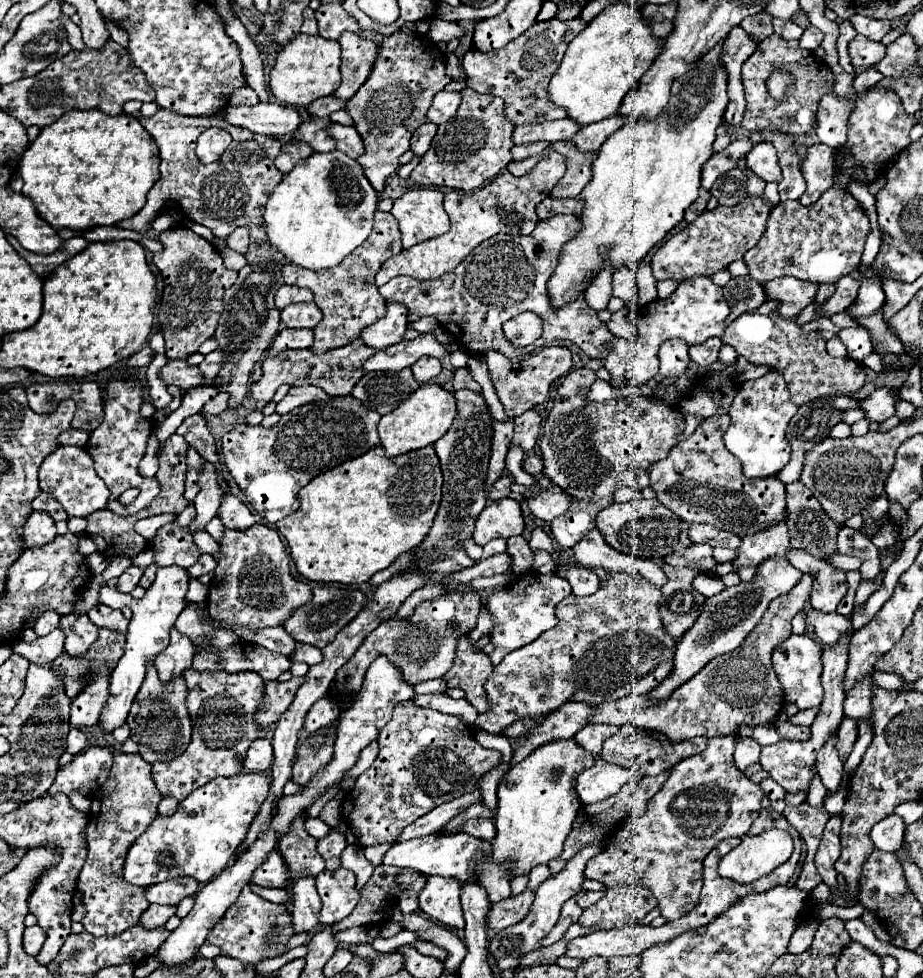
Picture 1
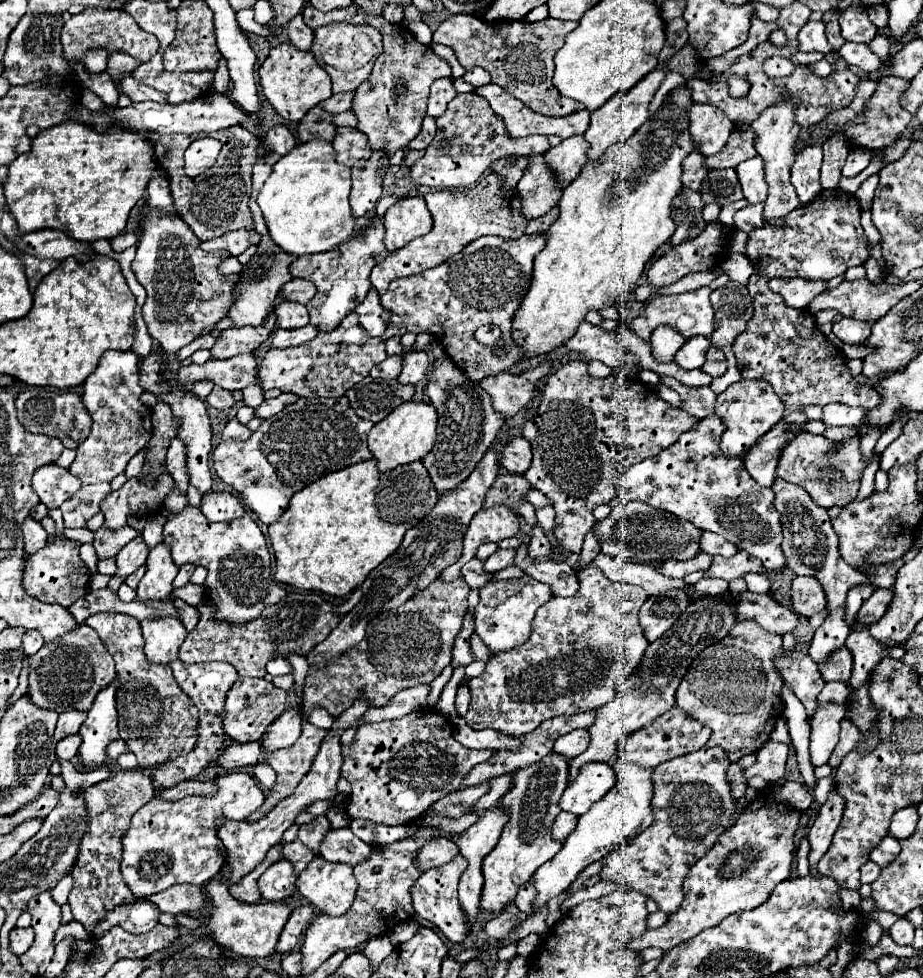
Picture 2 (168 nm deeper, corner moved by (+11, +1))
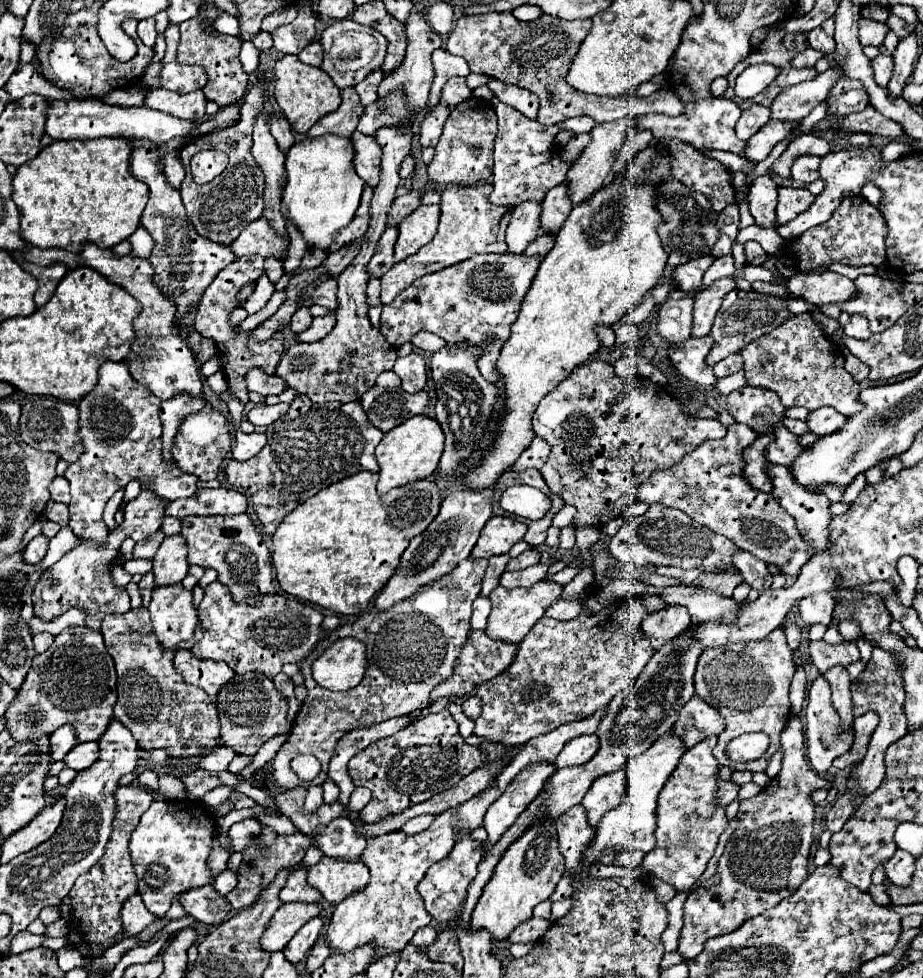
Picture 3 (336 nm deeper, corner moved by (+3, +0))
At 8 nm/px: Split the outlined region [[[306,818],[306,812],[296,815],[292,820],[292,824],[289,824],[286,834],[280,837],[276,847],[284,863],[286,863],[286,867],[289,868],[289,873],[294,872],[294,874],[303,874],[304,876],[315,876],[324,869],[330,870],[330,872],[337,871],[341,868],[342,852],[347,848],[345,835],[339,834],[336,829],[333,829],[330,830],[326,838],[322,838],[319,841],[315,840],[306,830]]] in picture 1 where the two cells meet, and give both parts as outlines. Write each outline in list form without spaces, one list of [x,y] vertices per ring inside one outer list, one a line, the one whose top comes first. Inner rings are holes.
[[[307,813],[296,815],[286,834],[280,837],[277,851],[289,868],[289,873],[315,876],[325,869],[325,860],[318,853],[318,840],[305,827]]]
[[[336,829],[330,830],[326,838],[319,840],[317,848],[325,860],[325,869],[334,872],[341,868],[342,852],[347,848],[345,835],[339,834]]]

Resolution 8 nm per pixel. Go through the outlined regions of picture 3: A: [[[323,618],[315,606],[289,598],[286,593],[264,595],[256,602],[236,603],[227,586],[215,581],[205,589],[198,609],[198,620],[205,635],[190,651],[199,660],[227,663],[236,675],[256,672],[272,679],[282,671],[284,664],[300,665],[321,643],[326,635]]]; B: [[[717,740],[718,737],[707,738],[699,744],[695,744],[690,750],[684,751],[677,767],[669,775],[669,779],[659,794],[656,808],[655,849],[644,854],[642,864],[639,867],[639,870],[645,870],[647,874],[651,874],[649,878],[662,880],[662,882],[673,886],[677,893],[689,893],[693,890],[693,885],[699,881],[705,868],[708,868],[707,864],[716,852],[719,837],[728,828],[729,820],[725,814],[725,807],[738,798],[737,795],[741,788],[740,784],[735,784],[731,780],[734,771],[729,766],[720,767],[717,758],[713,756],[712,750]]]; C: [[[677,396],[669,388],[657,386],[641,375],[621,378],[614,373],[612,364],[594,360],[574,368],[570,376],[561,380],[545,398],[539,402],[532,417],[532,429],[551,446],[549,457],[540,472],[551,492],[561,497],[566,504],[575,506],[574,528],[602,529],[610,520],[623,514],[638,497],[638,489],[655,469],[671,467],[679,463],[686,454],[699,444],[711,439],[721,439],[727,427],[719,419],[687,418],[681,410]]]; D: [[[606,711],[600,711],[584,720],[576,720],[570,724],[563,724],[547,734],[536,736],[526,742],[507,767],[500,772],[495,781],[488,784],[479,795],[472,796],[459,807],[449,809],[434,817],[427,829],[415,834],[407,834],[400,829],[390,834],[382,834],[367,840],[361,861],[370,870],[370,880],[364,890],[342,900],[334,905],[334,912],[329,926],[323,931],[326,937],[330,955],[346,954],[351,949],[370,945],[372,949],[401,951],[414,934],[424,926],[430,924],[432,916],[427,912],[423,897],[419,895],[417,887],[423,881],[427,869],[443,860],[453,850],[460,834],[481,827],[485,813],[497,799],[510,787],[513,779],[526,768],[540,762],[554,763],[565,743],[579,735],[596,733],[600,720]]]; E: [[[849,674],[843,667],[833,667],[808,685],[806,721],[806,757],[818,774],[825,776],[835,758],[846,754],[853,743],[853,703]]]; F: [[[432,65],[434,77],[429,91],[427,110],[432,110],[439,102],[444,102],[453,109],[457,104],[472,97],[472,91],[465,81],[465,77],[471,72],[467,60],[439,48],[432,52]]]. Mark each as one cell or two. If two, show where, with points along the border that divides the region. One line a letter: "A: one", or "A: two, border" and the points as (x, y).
A: one
B: two, border (719, 766), (716, 798), (725, 806)
C: one
D: one
E: two, border (821, 675), (829, 685), (830, 703), (838, 716), (839, 727), (843, 731), (851, 733)
F: two, border (464, 77), (451, 77), (441, 88), (440, 101)

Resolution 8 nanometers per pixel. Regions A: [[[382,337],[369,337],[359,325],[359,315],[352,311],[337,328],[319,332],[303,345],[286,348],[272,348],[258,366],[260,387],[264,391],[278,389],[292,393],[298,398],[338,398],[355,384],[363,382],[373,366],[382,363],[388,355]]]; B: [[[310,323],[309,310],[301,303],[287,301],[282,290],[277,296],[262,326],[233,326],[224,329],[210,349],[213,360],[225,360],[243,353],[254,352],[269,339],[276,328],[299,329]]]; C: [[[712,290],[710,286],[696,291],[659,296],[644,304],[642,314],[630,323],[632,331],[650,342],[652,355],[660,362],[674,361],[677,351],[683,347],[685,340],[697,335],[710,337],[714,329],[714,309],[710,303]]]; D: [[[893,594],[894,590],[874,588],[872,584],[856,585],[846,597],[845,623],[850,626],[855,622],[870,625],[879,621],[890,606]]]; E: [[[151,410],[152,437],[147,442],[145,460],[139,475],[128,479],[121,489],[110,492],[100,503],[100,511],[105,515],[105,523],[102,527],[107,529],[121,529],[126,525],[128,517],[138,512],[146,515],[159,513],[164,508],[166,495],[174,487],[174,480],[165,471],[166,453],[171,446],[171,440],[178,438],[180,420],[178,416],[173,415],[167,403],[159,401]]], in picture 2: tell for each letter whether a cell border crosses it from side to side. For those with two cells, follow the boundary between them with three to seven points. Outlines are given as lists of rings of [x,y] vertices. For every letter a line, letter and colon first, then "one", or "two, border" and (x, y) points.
A: one
B: two, border (286, 300), (283, 300), (273, 310), (276, 327)
C: two, border (685, 339), (671, 325), (659, 324), (650, 333), (650, 341)
D: two, border (876, 588), (858, 608), (855, 616), (856, 621)
E: two, border (165, 471), (157, 478), (154, 485), (148, 485), (136, 477)

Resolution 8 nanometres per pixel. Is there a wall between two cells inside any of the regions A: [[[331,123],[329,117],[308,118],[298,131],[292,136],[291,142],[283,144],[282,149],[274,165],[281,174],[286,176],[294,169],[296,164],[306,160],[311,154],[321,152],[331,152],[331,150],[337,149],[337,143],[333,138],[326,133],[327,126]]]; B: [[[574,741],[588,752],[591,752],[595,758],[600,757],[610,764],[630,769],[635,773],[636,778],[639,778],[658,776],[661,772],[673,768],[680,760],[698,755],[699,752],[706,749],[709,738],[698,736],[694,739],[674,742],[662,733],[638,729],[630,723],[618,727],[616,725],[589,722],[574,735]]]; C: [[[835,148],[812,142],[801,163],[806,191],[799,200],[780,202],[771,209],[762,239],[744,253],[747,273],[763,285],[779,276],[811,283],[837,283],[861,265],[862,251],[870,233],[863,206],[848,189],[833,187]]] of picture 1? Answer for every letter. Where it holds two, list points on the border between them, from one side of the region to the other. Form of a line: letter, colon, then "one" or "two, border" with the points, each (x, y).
A: two, border (290, 142), (305, 142), (314, 152)
B: two, border (619, 727), (601, 745), (598, 756)
C: two, border (832, 187), (830, 186), (809, 205), (804, 205), (798, 201)

